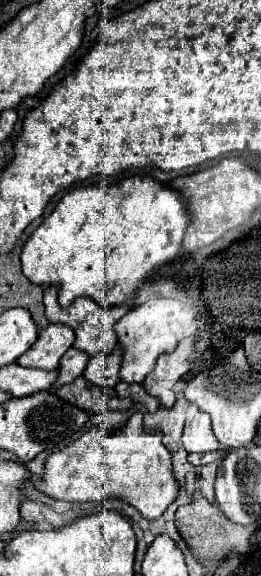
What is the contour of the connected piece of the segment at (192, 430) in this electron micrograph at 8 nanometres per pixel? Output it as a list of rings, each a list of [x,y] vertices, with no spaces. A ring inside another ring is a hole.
[[[201,411],[191,421],[185,423],[181,441],[189,453],[209,453],[219,449],[219,441],[213,435],[211,419],[207,413],[201,413]]]

